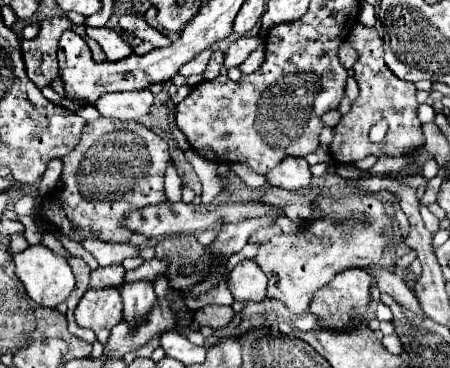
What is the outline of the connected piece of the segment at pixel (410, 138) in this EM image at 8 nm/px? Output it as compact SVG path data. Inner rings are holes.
M355 24L351 30L351 42L359 52L359 60L353 66L353 76L359 84L359 96L351 102L351 110L341 116L339 124L333 130L333 142L329 146L333 160L337 162L355 162L367 156L409 156L413 154L417 148L421 148L425 144L425 138L421 134L421 122L417 118L417 100L415 100L415 84L399 80L385 64L383 60L383 42L377 36L375 28L363 26L363 24ZM377 120L387 120L389 130L387 136L383 140L383 144L373 144L369 142L367 134L369 128L377 122Z

